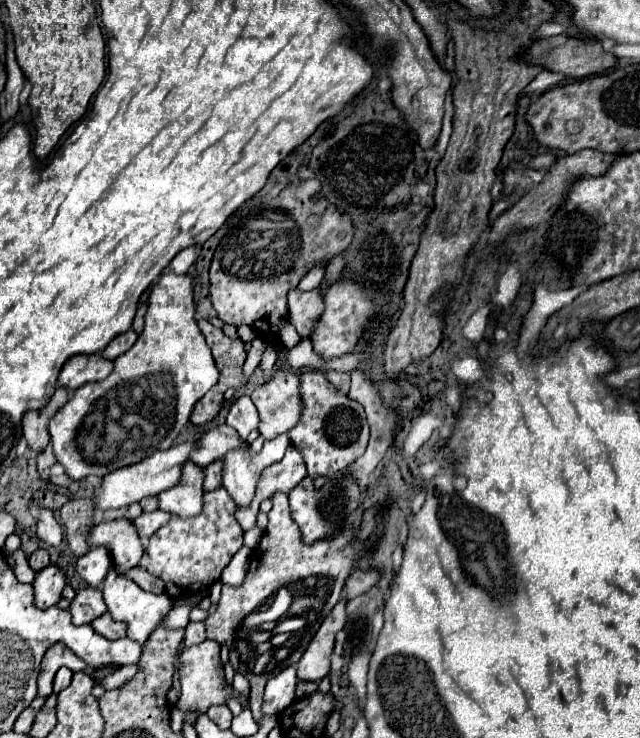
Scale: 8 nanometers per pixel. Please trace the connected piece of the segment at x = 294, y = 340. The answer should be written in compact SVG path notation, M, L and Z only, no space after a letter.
M286 322L282 327L280 338L287 349L294 347L301 339L300 335L296 332L294 326L290 322Z

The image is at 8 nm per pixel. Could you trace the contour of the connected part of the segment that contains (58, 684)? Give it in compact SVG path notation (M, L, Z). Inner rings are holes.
M60 668L60 670L56 672L56 678L54 678L54 692L56 692L56 694L62 692L62 690L70 684L70 680L72 680L72 670Z

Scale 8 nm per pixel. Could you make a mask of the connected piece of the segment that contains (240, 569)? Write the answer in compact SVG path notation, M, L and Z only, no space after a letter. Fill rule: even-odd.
M246 546L238 550L238 554L232 558L232 562L226 566L224 574L222 574L222 582L228 584L228 586L240 586L244 576L246 576L246 570L248 570L248 556L252 554L252 550L248 550Z

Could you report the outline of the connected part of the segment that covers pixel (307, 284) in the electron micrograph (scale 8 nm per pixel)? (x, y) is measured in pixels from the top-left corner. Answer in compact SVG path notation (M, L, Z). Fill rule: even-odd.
M322 265L315 266L300 281L298 288L310 289L310 290L316 288L322 281L324 274L325 274L325 270L326 270L325 266L322 266Z

